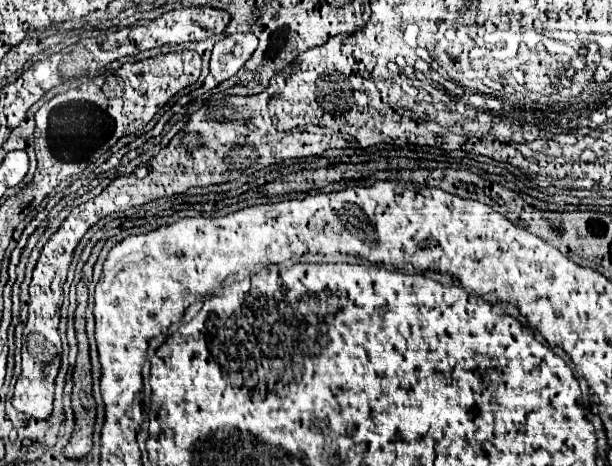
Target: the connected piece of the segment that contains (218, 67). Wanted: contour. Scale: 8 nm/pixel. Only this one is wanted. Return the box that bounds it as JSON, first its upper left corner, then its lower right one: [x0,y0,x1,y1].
[196,32,258,94]

